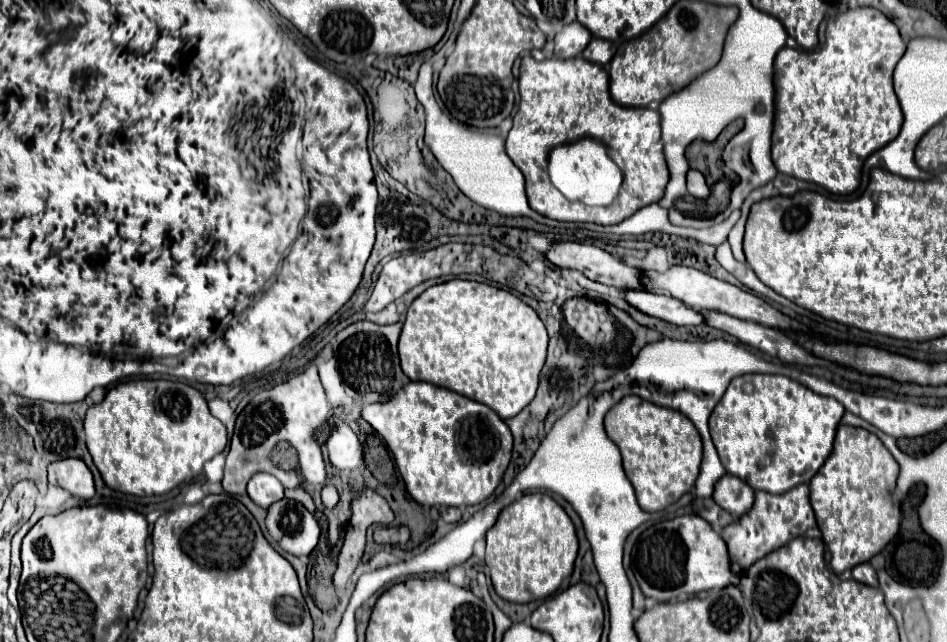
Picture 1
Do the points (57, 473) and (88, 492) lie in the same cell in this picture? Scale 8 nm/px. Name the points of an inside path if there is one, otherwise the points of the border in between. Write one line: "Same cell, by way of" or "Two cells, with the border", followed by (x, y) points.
Same cell, by way of (72, 488)

